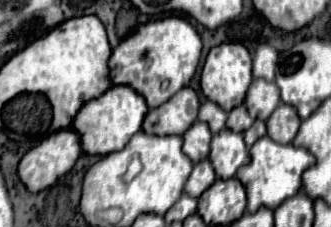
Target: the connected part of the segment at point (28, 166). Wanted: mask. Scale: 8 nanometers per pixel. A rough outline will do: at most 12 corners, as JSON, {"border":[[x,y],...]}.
{"border":[[59,130],[19,162],[37,194],[67,174],[81,154],[79,136]]}

